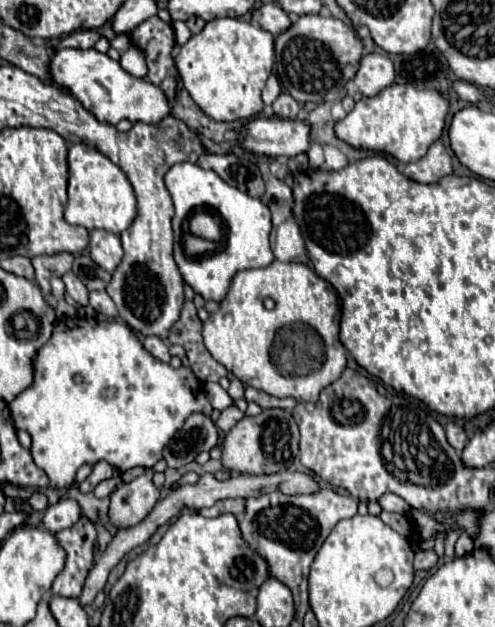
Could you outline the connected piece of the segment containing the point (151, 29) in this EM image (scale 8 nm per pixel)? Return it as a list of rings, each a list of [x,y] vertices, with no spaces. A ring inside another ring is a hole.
[[[150,17],[144,23],[140,23],[132,33],[130,39],[134,45],[138,45],[148,63],[148,81],[158,85],[170,103],[174,103],[176,97],[176,69],[172,61],[172,49],[174,49],[174,31],[170,23],[164,23],[160,17]]]

